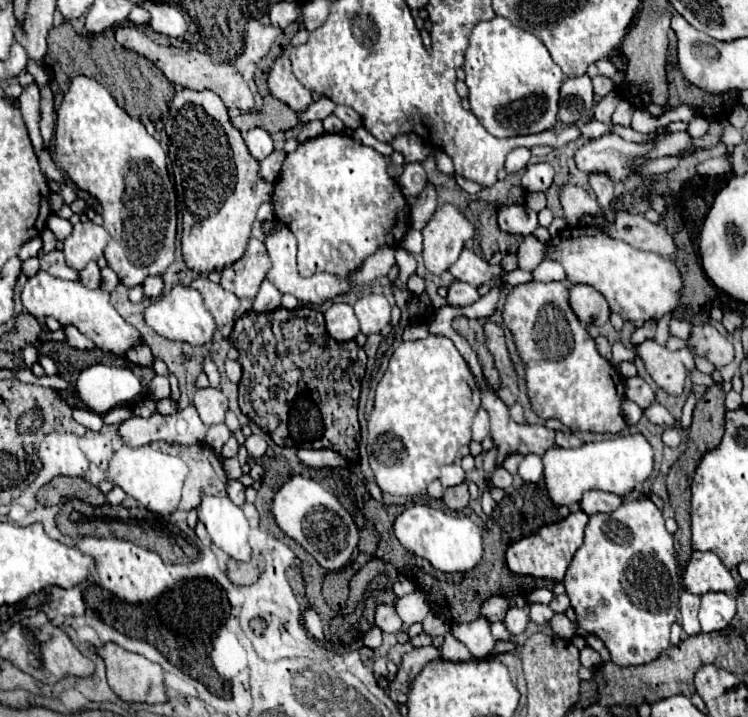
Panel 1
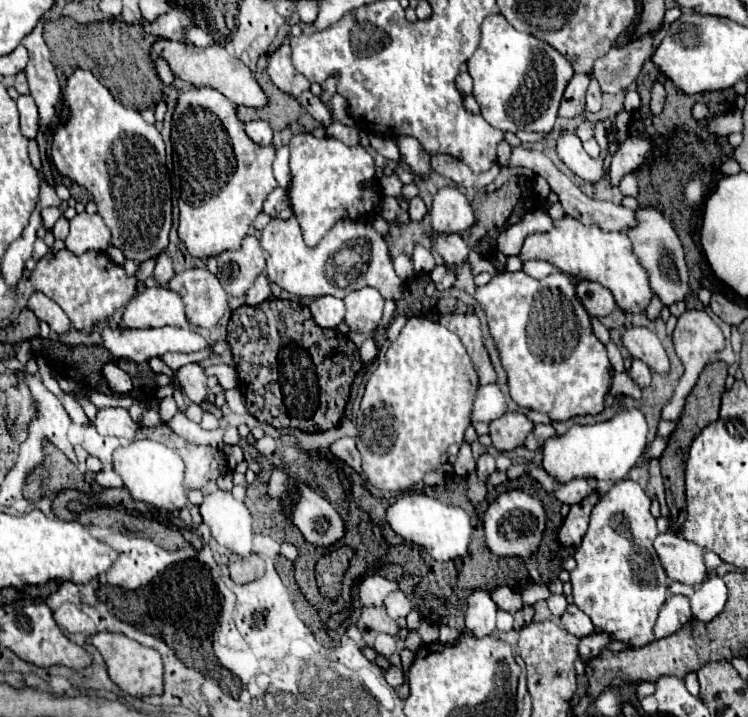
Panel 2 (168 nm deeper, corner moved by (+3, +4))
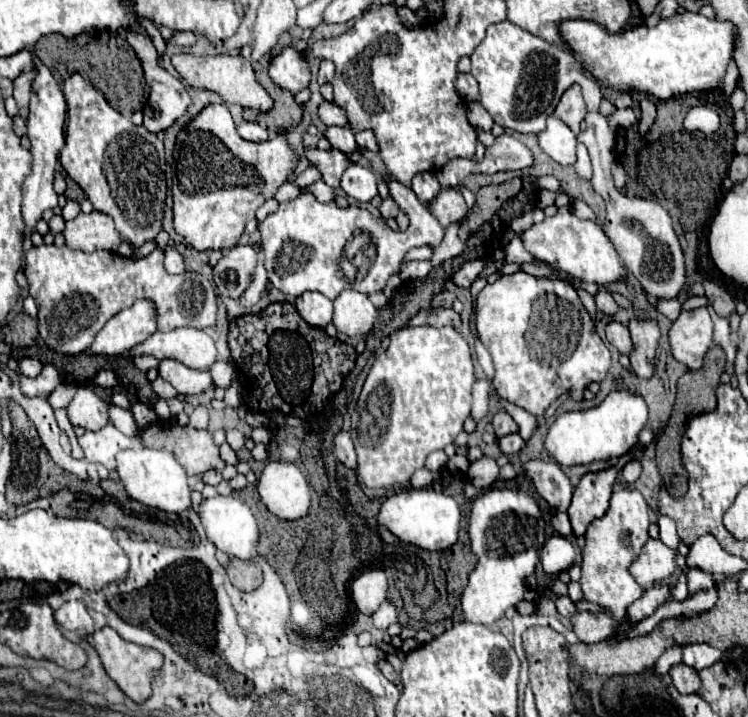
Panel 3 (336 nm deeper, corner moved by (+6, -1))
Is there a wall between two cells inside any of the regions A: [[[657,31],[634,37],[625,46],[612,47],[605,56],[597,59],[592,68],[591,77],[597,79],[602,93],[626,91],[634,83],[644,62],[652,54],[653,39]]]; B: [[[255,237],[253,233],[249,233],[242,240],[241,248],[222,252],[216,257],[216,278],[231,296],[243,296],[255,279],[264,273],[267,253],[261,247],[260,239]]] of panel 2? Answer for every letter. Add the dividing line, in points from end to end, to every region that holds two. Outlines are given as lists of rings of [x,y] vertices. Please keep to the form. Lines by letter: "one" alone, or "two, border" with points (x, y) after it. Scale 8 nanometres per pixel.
A: one
B: one

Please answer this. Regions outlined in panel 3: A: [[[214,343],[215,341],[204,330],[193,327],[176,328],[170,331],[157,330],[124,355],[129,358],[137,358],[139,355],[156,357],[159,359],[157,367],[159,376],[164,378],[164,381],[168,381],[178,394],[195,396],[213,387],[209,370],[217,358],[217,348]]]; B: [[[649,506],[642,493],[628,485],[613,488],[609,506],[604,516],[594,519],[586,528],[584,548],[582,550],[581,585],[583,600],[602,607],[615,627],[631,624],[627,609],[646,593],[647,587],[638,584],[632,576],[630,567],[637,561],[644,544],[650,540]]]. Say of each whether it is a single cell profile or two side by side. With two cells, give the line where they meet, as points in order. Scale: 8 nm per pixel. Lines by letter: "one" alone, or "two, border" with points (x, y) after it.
A: two, border (159, 360), (163, 357), (169, 357), (179, 360), (191, 368), (208, 370)
B: one

